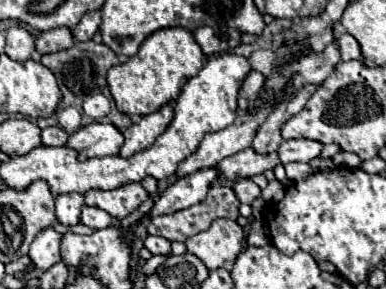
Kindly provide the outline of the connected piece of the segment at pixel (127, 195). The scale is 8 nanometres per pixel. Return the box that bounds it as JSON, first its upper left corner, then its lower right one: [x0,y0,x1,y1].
[83,182,149,220]

